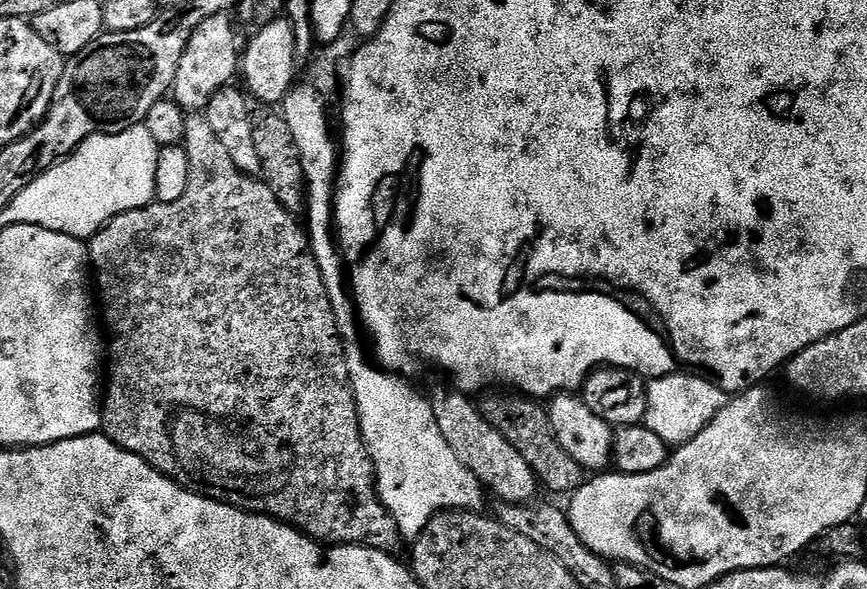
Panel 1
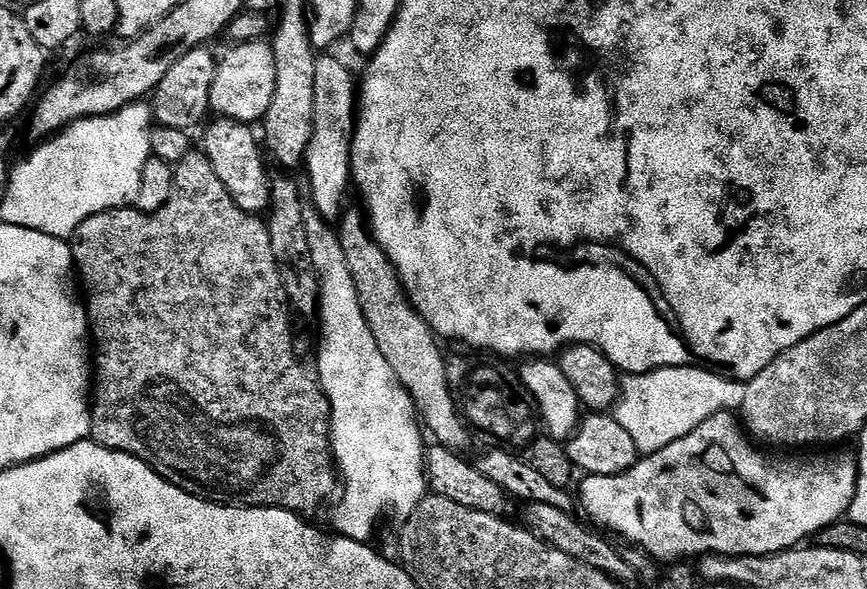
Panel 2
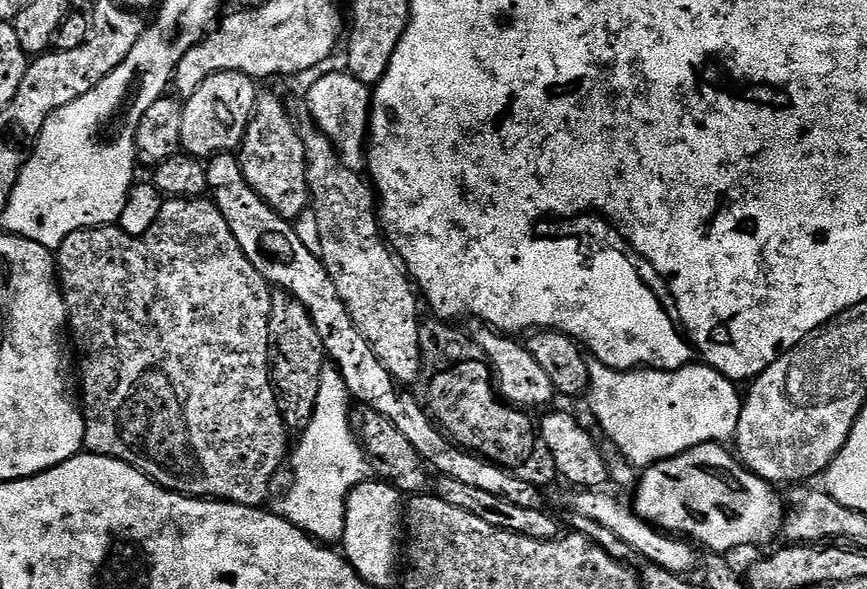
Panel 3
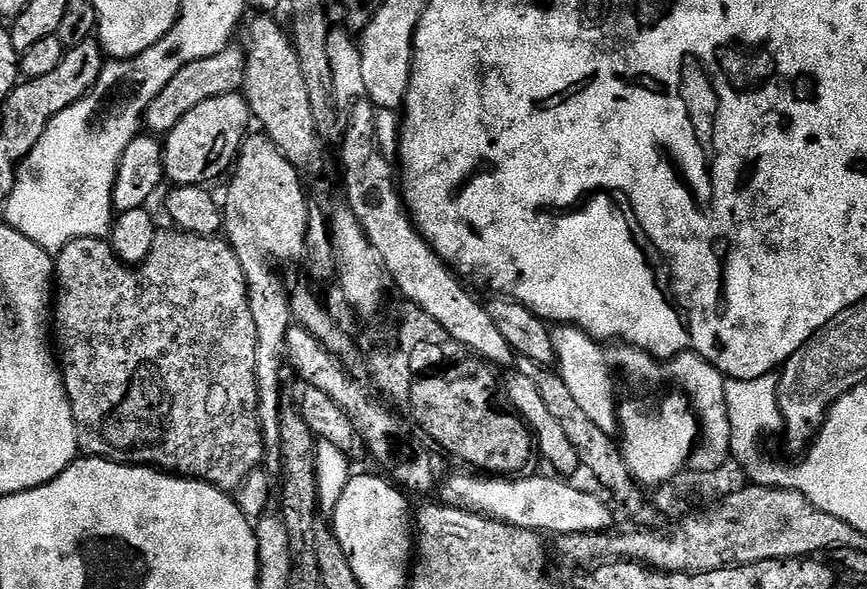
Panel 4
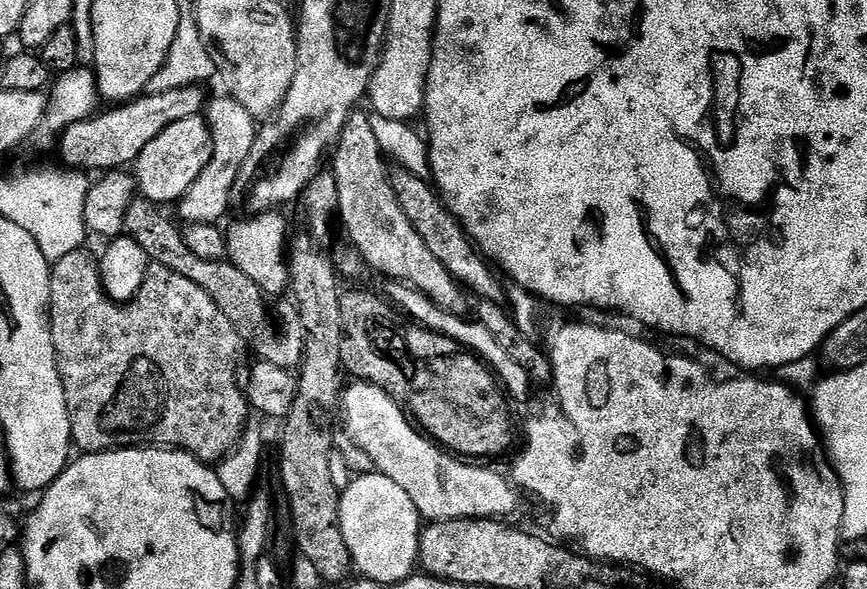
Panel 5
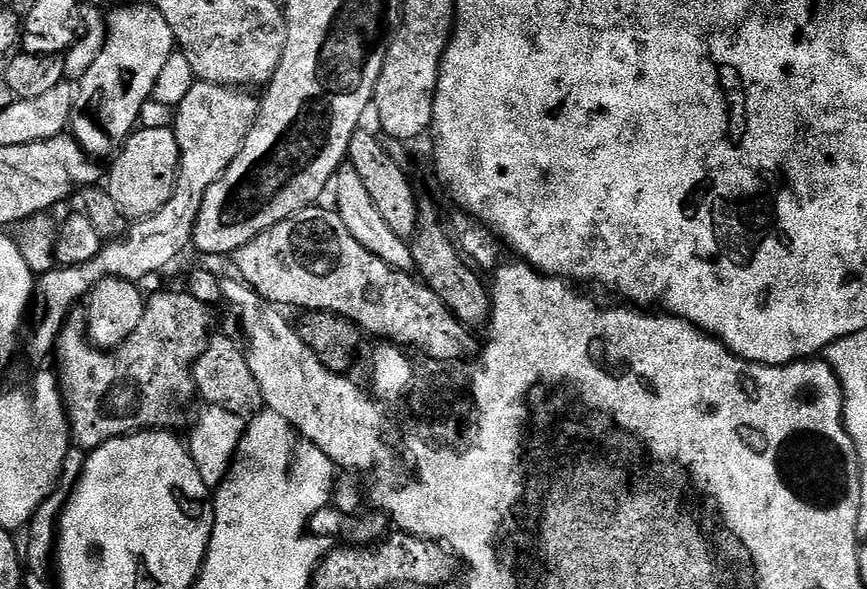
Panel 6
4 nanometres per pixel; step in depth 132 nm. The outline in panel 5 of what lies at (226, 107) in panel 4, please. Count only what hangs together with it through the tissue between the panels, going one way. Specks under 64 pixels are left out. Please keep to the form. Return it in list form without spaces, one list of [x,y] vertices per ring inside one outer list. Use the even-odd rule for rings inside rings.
[[[203,115],[182,118],[182,122],[166,126],[166,130],[162,130],[162,134],[158,134],[158,138],[154,138],[136,159],[134,179],[139,195],[157,206],[175,205],[184,199],[190,186],[194,186],[198,174],[206,168],[211,157],[212,132]]]

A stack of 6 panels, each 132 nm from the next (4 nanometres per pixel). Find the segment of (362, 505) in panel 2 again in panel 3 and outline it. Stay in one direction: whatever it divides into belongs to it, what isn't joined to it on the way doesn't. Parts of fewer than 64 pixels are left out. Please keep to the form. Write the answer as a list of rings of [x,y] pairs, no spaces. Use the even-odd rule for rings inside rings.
[[[325,366],[312,421],[303,429],[301,436],[304,437],[297,448],[295,445],[290,456],[292,485],[280,497],[275,497],[276,515],[289,520],[295,528],[301,528],[313,540],[325,546],[336,546],[343,541],[348,496],[352,489],[364,483],[370,472],[368,454],[352,426],[348,404],[348,387],[342,374],[335,366]]]

